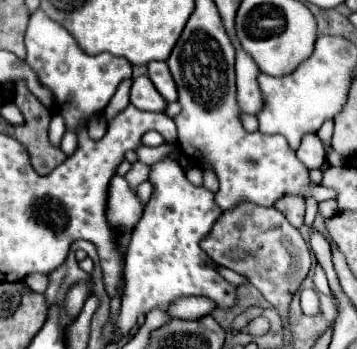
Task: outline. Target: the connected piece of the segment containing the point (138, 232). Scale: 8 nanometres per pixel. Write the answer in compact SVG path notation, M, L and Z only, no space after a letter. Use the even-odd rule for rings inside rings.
M174 159L152 165L150 183L154 185L152 197L140 223L132 231L126 251L126 287L118 317L118 329L122 333L128 333L140 315L148 315L152 309L168 311L180 297L208 297L218 309L232 309L238 299L236 287L218 273L218 263L210 261L200 247L200 241L222 215L214 193L192 185Z

